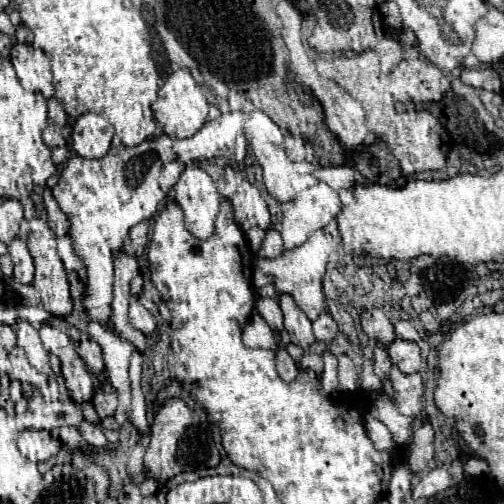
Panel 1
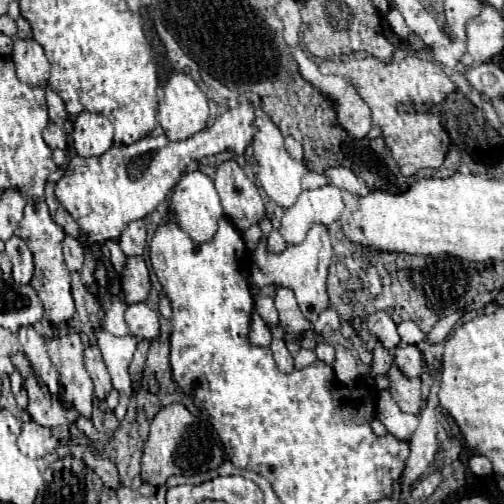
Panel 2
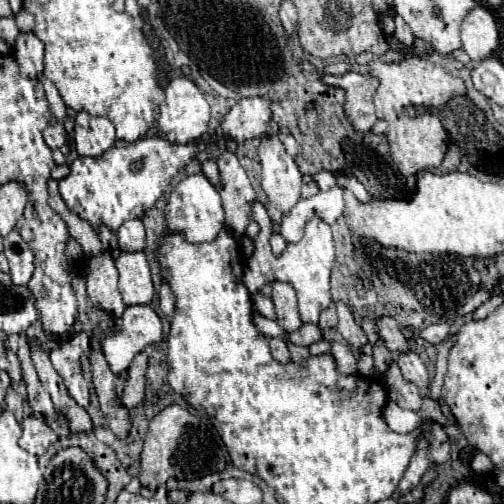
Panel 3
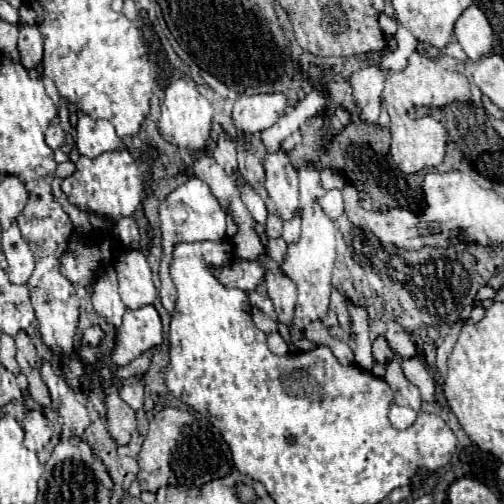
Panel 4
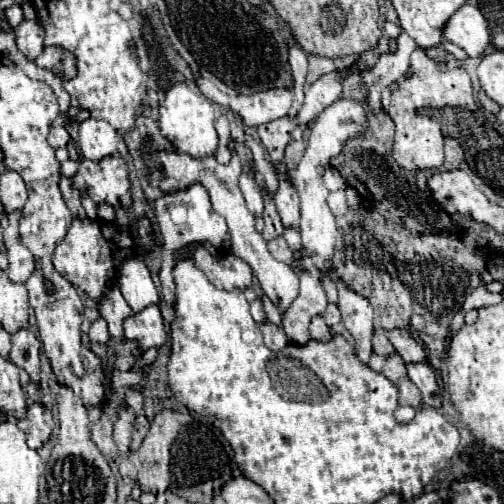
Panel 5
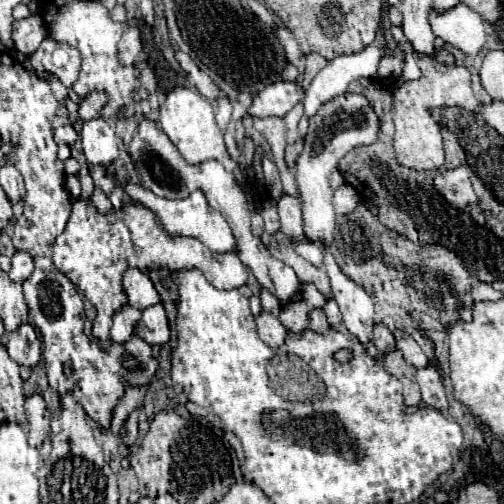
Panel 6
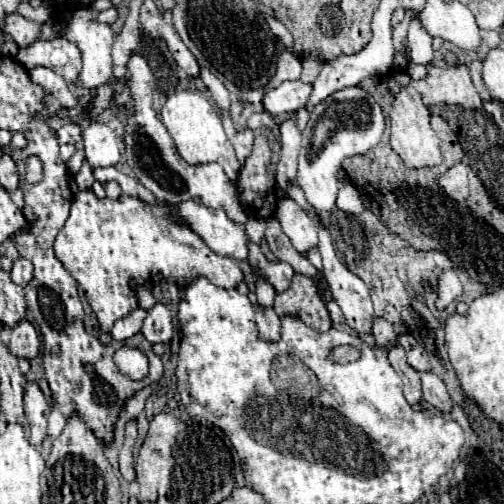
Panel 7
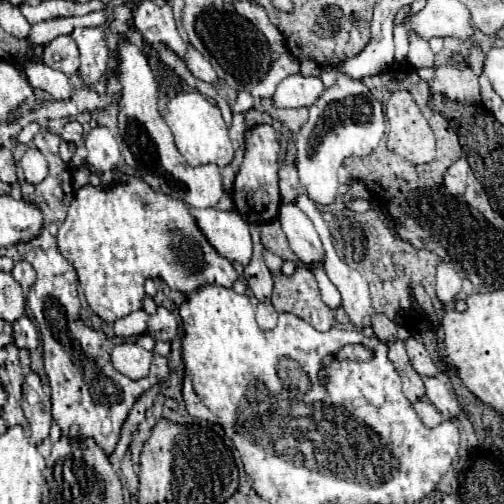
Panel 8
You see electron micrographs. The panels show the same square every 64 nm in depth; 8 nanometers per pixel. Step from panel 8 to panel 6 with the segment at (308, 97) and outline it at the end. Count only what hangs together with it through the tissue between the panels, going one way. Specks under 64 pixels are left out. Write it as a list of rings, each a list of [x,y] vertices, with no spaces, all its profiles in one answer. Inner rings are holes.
[[[294,82],[270,84],[260,94],[254,96],[248,114],[252,118],[268,118],[268,116],[286,116],[292,106],[302,100],[302,94],[296,90]]]

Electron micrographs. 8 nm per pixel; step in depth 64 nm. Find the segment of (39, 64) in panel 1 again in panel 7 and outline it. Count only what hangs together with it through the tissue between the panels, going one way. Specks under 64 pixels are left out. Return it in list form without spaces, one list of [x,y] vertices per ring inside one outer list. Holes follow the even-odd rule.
[[[12,14],[12,16],[6,18],[6,32],[14,38],[18,48],[28,48],[36,40],[40,40],[42,24],[28,20],[28,18],[22,18],[18,14]]]

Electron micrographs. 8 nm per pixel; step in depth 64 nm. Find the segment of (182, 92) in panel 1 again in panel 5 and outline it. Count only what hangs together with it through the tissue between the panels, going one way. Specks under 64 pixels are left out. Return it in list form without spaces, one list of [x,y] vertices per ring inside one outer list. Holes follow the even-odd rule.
[[[176,82],[166,92],[164,102],[160,104],[158,124],[162,136],[182,154],[188,154],[192,158],[204,158],[204,156],[212,156],[216,150],[218,134],[214,130],[214,108],[212,102],[194,84]]]

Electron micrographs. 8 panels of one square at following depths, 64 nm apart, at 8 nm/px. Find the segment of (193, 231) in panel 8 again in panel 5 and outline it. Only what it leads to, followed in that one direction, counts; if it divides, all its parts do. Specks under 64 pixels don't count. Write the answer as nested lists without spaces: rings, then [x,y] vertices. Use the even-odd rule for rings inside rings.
[[[74,218],[66,238],[56,246],[52,262],[54,262],[54,268],[66,280],[70,280],[74,286],[84,290],[92,300],[100,300],[110,278],[116,276],[118,266],[124,262],[124,258],[132,256],[132,244],[136,248],[144,248],[144,250],[152,248],[150,222],[146,218],[142,218],[138,222],[138,230],[136,230],[134,236],[122,234],[122,230],[114,224],[106,224],[106,222],[100,222],[100,220],[88,220],[88,218],[86,220]],[[192,244],[194,246],[194,260],[196,266],[200,270],[204,270],[204,274],[212,280],[212,284],[216,288],[224,288],[224,290],[234,290],[234,288],[248,288],[252,284],[252,268],[240,260],[234,254],[224,254],[220,258],[210,256],[208,252],[204,252],[204,248],[200,248],[200,244]],[[98,318],[96,322],[92,322],[92,326],[88,330],[88,338],[90,338],[90,342],[98,342],[98,344],[106,344],[110,340],[108,326],[106,326],[104,318]]]

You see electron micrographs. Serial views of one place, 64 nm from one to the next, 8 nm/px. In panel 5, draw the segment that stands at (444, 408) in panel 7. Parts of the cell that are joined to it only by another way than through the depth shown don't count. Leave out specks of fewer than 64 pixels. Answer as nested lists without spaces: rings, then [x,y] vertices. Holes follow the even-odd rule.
[[[410,362],[406,364],[408,370],[408,378],[418,386],[418,390],[422,392],[422,402],[432,406],[432,408],[440,408],[442,400],[440,400],[440,388],[438,388],[438,380],[434,376],[434,370],[428,362]]]

